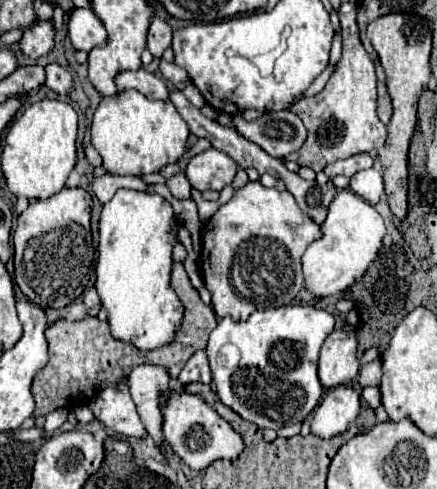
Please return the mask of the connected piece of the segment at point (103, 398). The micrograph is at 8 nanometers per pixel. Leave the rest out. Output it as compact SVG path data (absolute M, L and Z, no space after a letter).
M121 380L117 388L101 390L95 400L91 400L89 408L93 410L95 418L103 422L109 430L121 436L133 438L147 438L147 430L137 416L135 402L129 394L129 380Z

